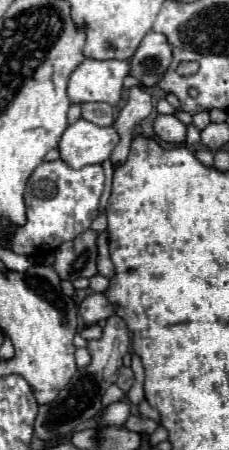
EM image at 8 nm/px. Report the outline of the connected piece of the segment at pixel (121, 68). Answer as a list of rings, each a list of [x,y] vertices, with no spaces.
[[[86,58],[70,76],[68,98],[72,104],[106,102],[116,106],[122,98],[122,84],[128,74],[130,60]]]

